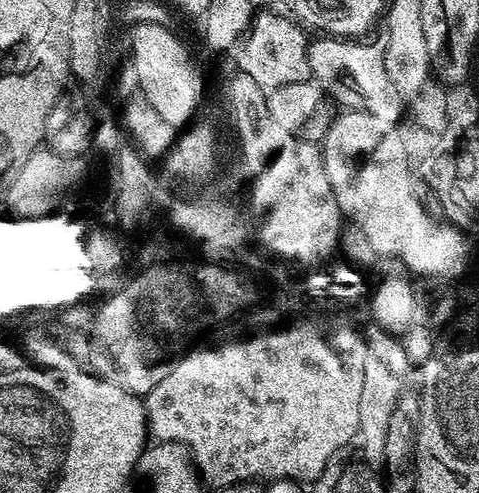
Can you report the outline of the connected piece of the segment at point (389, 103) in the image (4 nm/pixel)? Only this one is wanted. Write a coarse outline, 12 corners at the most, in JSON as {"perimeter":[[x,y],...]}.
{"perimeter":[[314,38],[312,82],[334,104],[400,120],[385,44]]}

